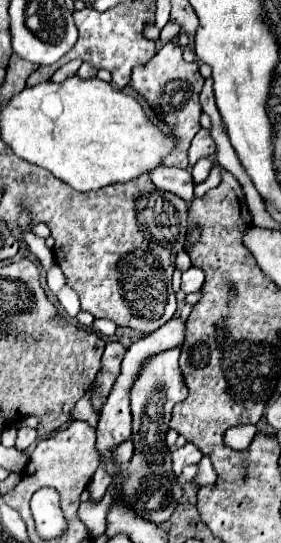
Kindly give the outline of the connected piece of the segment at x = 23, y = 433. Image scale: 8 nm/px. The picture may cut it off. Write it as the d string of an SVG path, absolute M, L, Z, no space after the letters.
M18 427L18 439L16 439L16 447L18 449L28 449L34 441L36 441L36 429L32 427Z

